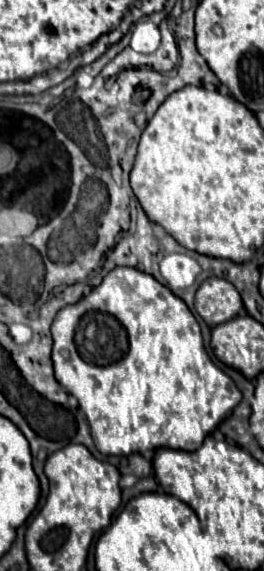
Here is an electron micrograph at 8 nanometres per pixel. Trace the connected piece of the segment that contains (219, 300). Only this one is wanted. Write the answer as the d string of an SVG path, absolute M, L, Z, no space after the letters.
M207 278L195 294L195 310L213 328L235 318L243 308L237 288L225 278Z

